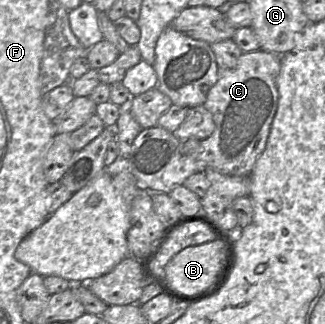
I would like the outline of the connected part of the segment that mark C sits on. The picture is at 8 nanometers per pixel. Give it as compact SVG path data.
M257 50L243 52L234 68L219 68L217 82L209 89L205 108L211 113L215 130L201 141L196 160L202 168L209 167L228 176L249 176L258 157L266 147L271 124L276 114L279 93L277 77L280 72L280 57L274 53Z

